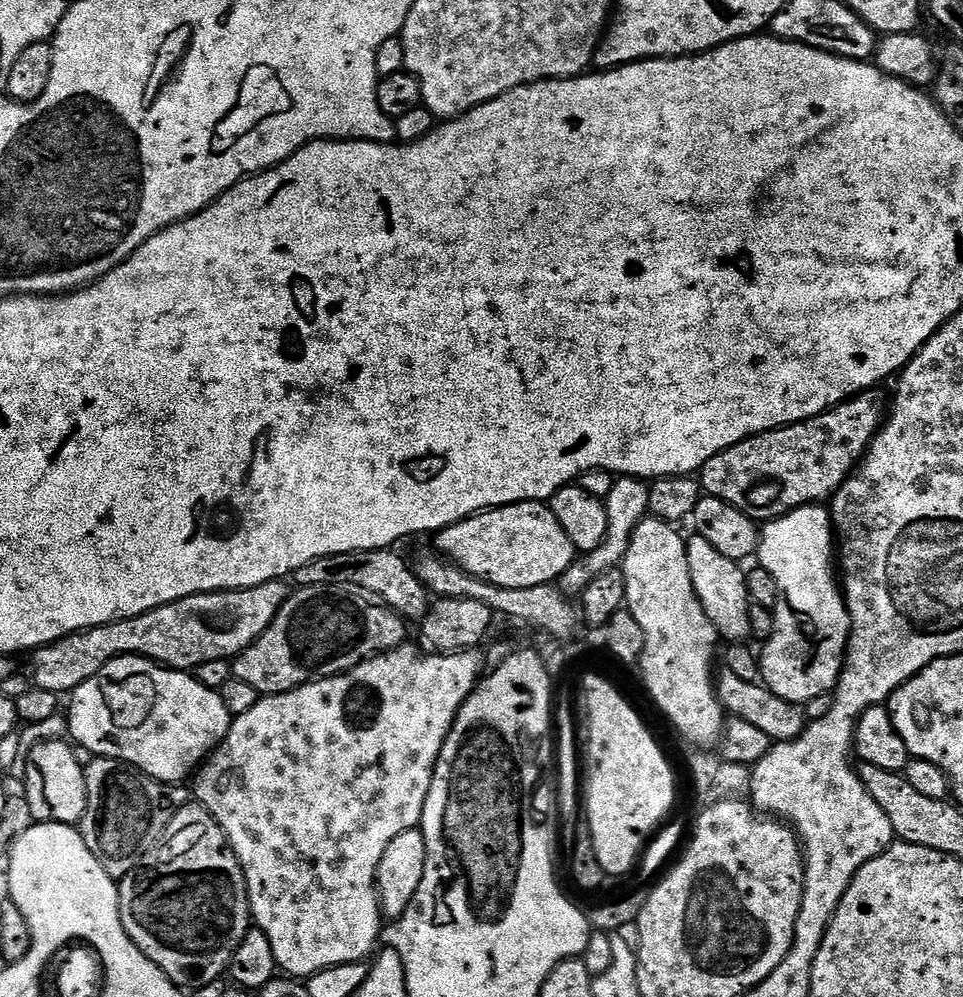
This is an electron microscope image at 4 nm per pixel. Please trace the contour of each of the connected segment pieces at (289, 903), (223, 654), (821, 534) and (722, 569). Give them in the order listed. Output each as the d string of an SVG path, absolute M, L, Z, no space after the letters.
M405 642L398 648L363 660L349 672L325 680L311 680L300 688L277 696L261 696L260 701L252 709L246 710L246 714L233 719L226 738L215 752L205 759L195 777L195 799L200 807L205 808L218 822L237 862L240 863L248 887L251 919L255 927L260 928L262 934L266 934L266 938L270 938L270 947L274 949L276 966L281 973L289 972L292 975L289 977L292 978L309 978L326 968L338 967L340 964L355 964L366 958L363 956L373 955L377 947L376 939L380 936L380 920L382 921L380 894L376 891L376 867L382 862L382 854L386 854L386 846L394 842L398 834L419 825L424 813L426 794L430 790L432 772L436 769L442 746L450 734L456 715L460 713L460 708L472 689L480 683L485 671L484 660L480 654L476 650L451 654L425 654L415 643Z
M278 579L253 588L234 588L230 592L199 592L175 600L172 604L163 604L161 608L129 620L115 620L113 624L103 624L97 628L87 628L84 632L63 636L61 640L45 644L31 653L30 679L41 692L71 694L78 686L82 686L82 682L94 678L94 674L98 674L102 666L106 666L117 656L145 656L147 660L155 660L157 664L177 670L193 670L200 663L213 662L214 659L231 661L241 652L245 652L268 629L270 622L274 622L278 610L290 595L290 588L284 584L287 583L283 579Z
M805 506L795 508L777 520L767 521L760 533L758 564L774 574L782 597L774 609L776 621L772 636L763 641L764 653L761 651L758 656L760 675L763 683L771 692L778 694L778 698L786 698L791 704L803 706L835 689L840 681L840 671L844 668L848 636L852 632L848 603L844 600L838 572L834 567L834 529L829 509L824 506Z
M695 534L686 540L688 561L690 562L690 578L694 582L694 590L721 637L728 642L744 642L752 636L750 630L750 610L752 604L748 598L748 577L745 569L737 561L726 558L726 554L718 554L706 538Z

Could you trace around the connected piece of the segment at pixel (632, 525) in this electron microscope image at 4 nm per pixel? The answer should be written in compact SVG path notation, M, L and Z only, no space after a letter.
M635 476L617 479L616 485L610 490L606 501L608 509L608 537L604 539L602 546L598 546L593 552L583 553L577 563L572 564L564 571L558 584L565 593L583 593L596 573L604 572L607 568L615 568L623 561L626 550L630 546L630 538L634 534L634 530L649 515L648 503L650 502L650 494L648 490L649 485Z

